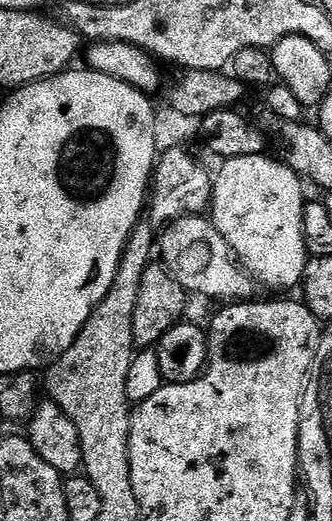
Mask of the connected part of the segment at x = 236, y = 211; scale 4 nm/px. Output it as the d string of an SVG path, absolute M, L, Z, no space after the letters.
M255 154L245 155L244 158L229 158L222 162L219 174L214 174L214 185L212 187L212 195L209 206L209 220L217 227L217 231L225 239L225 243L229 243L229 247L234 251L240 265L255 278L260 286L272 285L275 289L291 289L300 284L305 275L305 267L309 260L309 254L305 247L305 231L303 230L303 207L305 204L305 196L303 197L304 178L300 177L294 169L290 169L288 165L283 164L282 160L269 157L270 155Z

